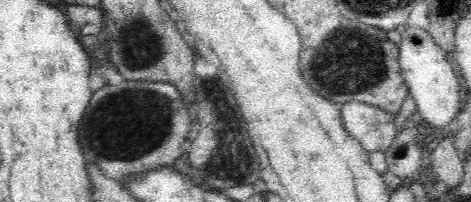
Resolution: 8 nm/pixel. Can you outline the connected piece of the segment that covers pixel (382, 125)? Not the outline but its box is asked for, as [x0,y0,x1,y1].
[340,102,396,151]

